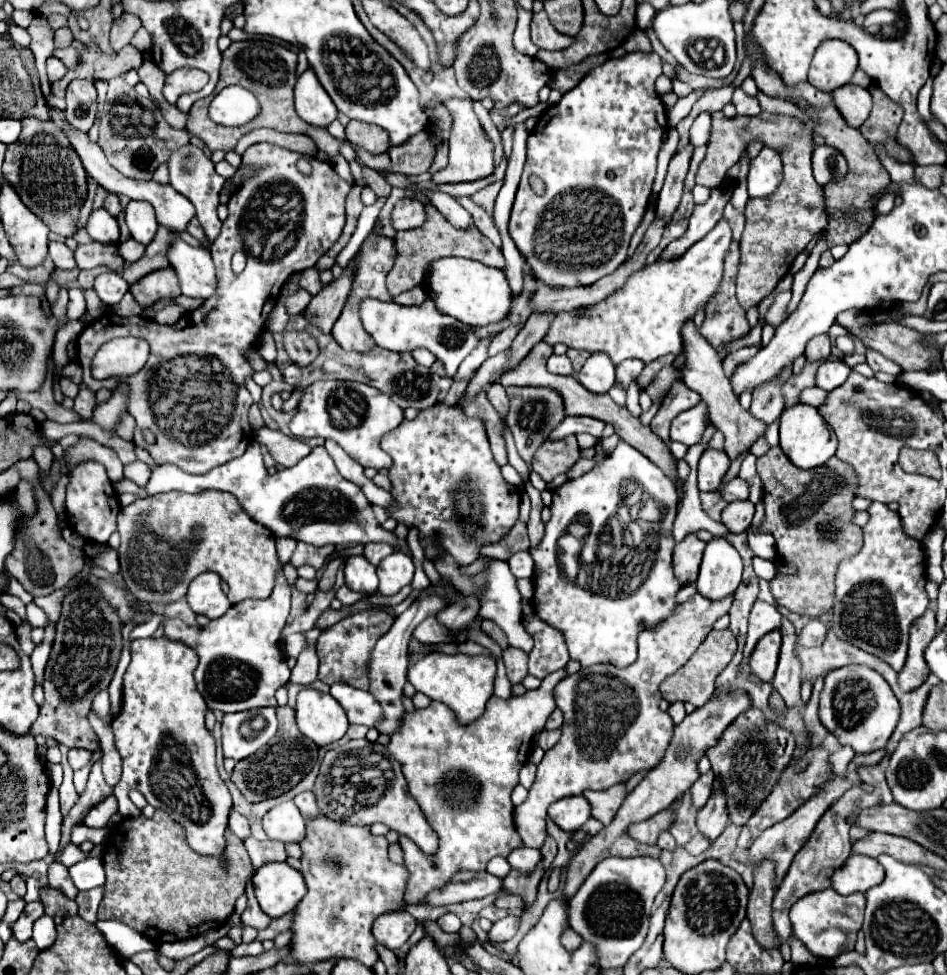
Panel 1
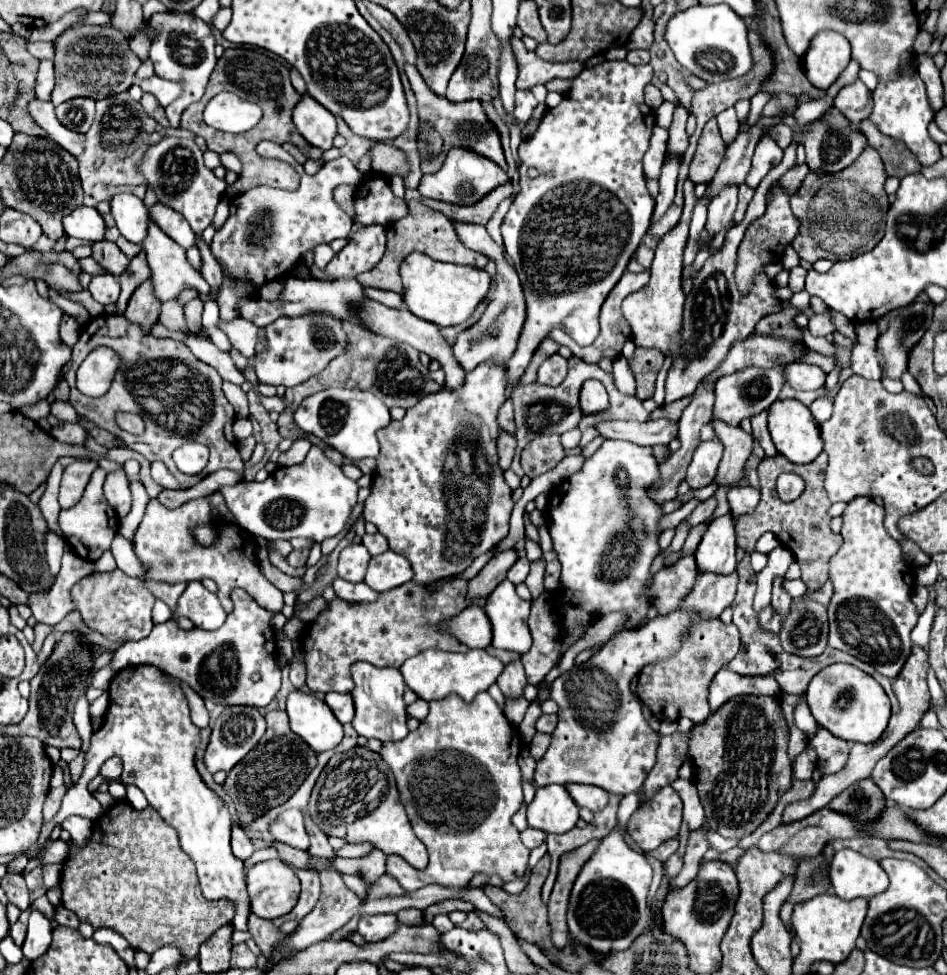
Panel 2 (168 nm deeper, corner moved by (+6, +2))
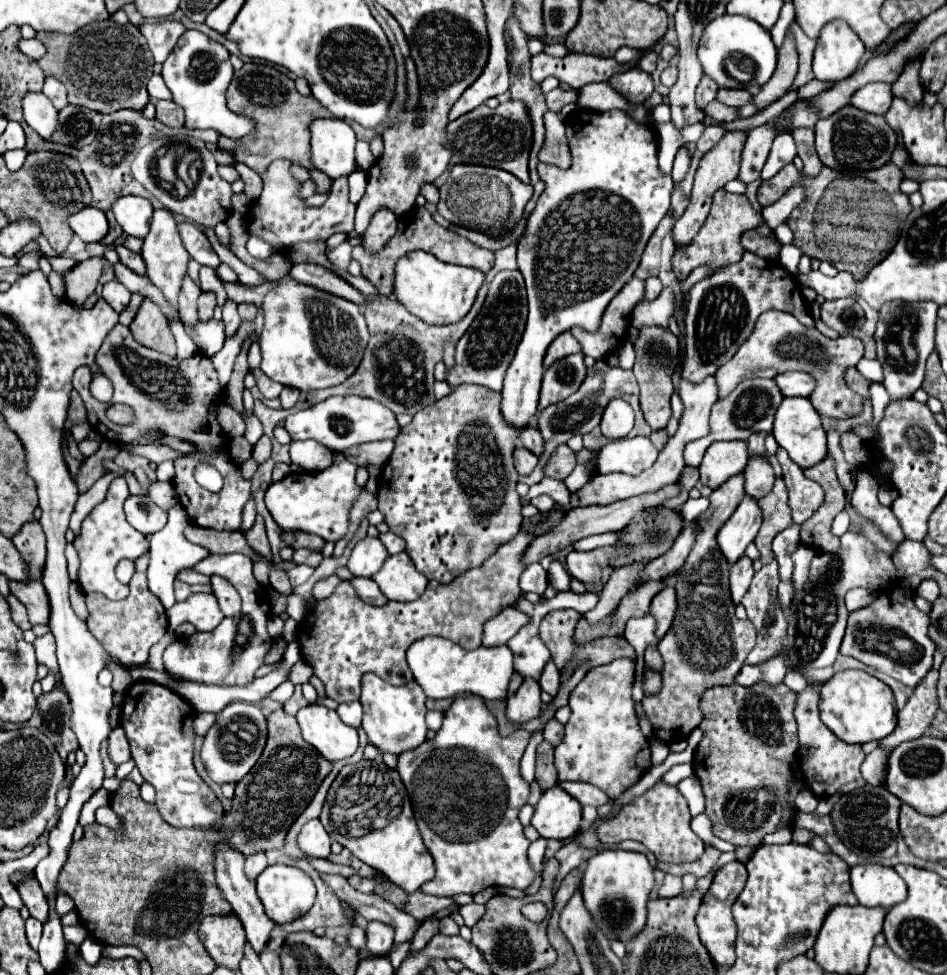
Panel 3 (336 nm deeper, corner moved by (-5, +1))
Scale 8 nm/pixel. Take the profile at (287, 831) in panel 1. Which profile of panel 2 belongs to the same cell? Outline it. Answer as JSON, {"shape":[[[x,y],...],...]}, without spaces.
{"shape":[[[288,809],[280,813],[272,823],[270,823],[270,833],[276,841],[292,845],[296,849],[308,849],[308,833],[304,829],[304,819],[298,809]]]}

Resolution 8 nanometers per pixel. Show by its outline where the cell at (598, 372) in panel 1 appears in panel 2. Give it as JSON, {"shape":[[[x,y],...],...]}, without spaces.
{"shape":[[[588,379],[584,387],[580,387],[580,407],[584,415],[600,413],[608,407],[608,393],[600,381]]]}

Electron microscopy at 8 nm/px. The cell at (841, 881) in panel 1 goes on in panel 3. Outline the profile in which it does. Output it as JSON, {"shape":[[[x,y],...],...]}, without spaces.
{"shape":[[[859,864],[851,868],[851,886],[863,906],[893,908],[907,898],[907,884],[895,868],[879,864]]]}

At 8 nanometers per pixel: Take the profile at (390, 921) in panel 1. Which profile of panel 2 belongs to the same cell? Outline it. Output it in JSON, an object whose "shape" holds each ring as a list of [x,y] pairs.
{"shape":[[[362,915],[356,931],[368,943],[374,943],[374,941],[388,939],[388,935],[392,935],[392,931],[396,931],[398,925],[400,921],[396,915]]]}

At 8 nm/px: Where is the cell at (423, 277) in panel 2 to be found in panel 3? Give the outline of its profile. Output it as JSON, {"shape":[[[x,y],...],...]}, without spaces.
{"shape":[[[415,250],[399,258],[395,264],[395,296],[397,302],[407,308],[407,312],[419,316],[427,324],[453,324],[459,322],[473,306],[479,286],[483,284],[485,274],[467,268],[445,264],[433,254]]]}

